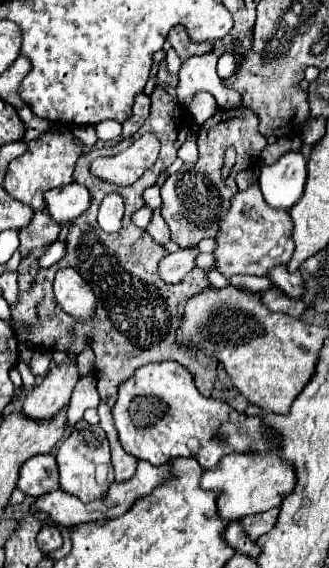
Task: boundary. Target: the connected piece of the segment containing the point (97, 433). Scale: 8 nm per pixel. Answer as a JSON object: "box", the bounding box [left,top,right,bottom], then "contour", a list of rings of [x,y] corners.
{"box":[57,421,113,503],"contour":[[[79,421],[73,427],[73,433],[69,435],[69,439],[65,439],[57,451],[57,463],[59,463],[59,483],[61,483],[61,491],[77,495],[83,503],[91,503],[95,499],[103,499],[107,495],[107,487],[113,483],[111,471],[109,477],[103,485],[99,485],[95,481],[95,467],[99,463],[111,465],[109,461],[109,443],[105,437],[105,431],[99,425],[89,425],[87,421]]]}

